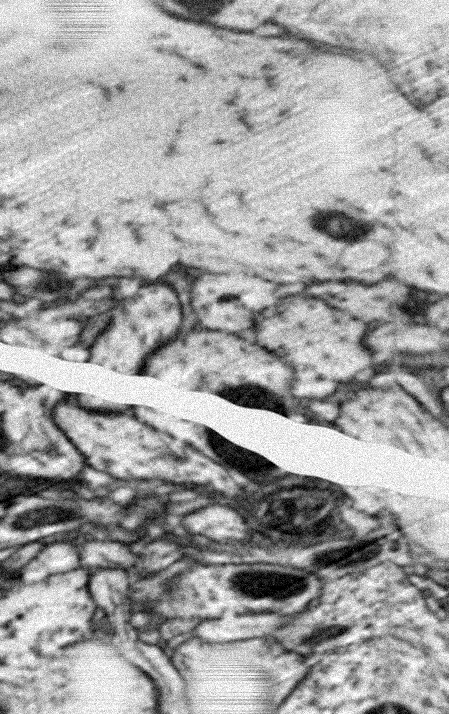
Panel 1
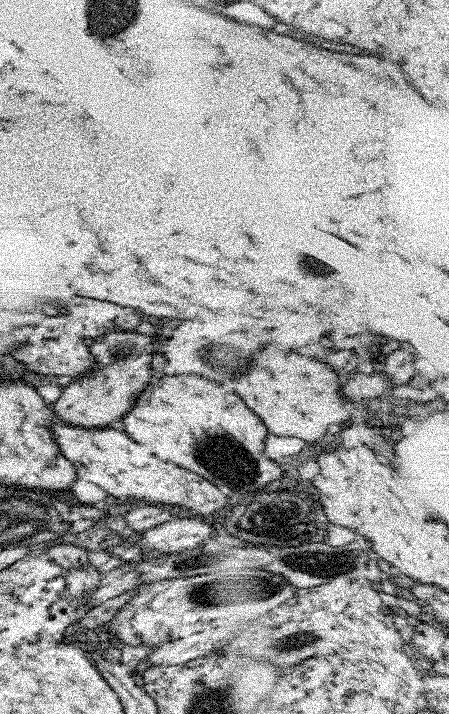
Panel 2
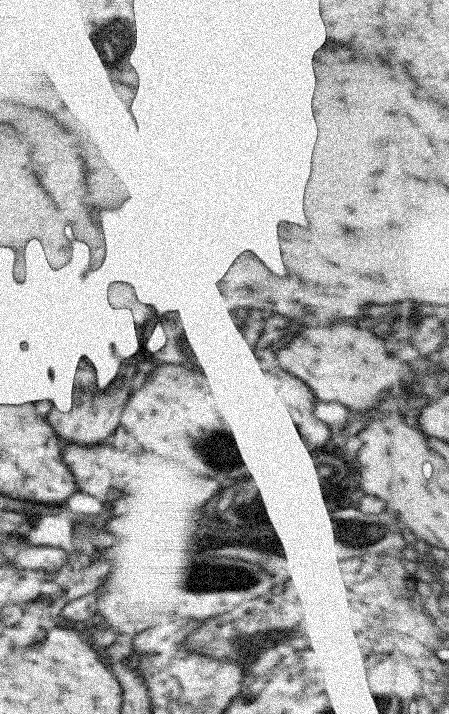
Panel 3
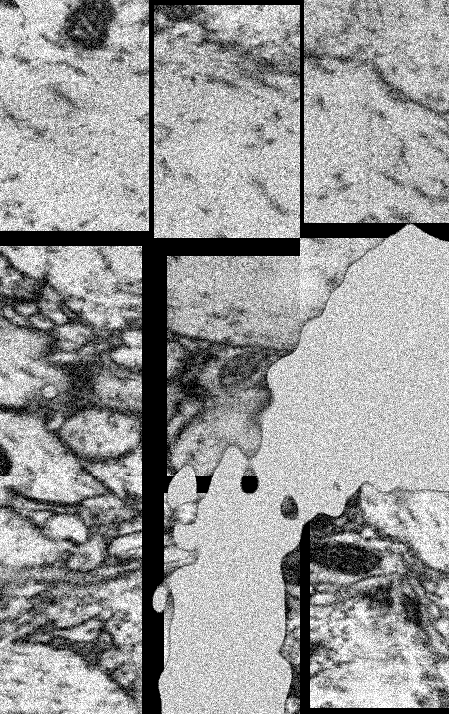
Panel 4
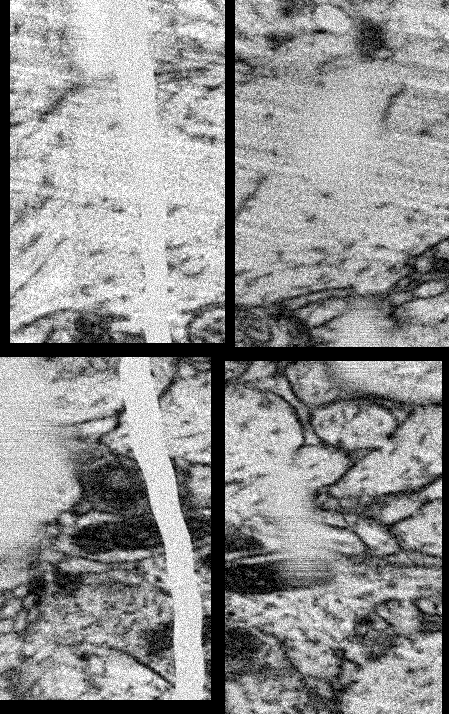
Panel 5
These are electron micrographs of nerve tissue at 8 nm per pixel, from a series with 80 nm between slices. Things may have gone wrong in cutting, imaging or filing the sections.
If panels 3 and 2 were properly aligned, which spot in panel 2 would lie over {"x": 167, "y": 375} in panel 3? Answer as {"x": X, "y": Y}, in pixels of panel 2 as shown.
{"x": 179, "y": 386}

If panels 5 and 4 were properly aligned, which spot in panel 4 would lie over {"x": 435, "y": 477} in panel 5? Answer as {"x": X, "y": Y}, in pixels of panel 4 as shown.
{"x": 17, "y": 486}

